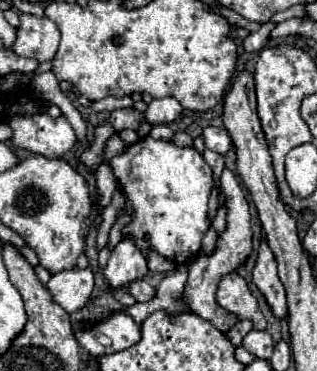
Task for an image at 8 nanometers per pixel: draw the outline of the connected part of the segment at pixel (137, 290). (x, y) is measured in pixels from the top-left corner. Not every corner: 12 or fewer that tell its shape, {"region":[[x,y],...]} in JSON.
{"region":[[134,281],[130,295],[136,301],[154,299],[156,291],[146,281]]}

